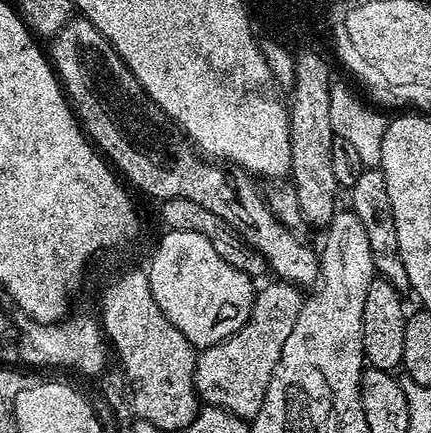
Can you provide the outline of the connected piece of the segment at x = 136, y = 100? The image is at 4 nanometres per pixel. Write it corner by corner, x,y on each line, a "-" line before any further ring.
83,17
69,19
54,33
47,55
86,136
134,188
137,186
156,201
182,199
203,205
203,209
215,213
248,246
254,247
278,280
302,289
316,284
318,252
314,248
312,251
296,230
284,227
274,217
264,194
260,195
249,183
240,187
228,179
224,166
206,161
174,130
165,114
151,106
129,66
91,21

